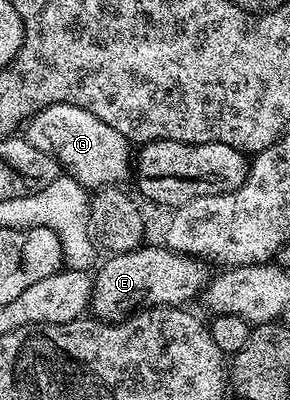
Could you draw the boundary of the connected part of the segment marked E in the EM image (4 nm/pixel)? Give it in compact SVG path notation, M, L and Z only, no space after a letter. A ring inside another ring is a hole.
M142 246L130 252L110 255L102 259L92 277L93 292L89 295L92 315L107 324L117 324L132 316L134 312L149 306L185 306L193 295L200 293L210 279L211 272L206 263L172 252L170 248ZM206 268L206 269L205 269Z

